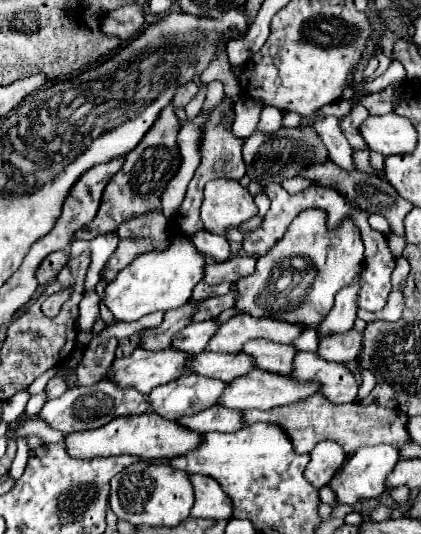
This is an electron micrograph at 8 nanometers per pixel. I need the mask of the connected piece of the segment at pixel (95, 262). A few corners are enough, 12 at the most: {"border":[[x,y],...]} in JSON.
{"border":[[116,234],[90,241],[72,241],[70,256],[91,251],[84,282],[86,292],[95,291],[100,271],[118,246]]}

